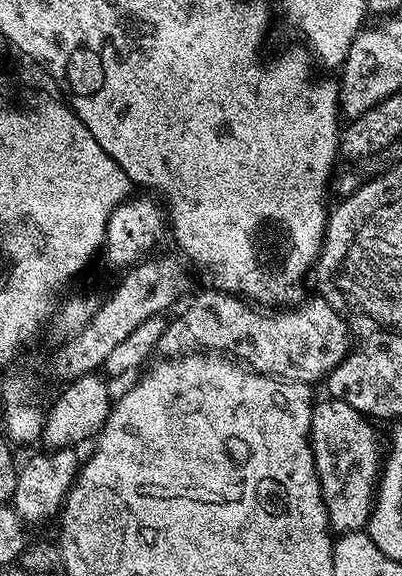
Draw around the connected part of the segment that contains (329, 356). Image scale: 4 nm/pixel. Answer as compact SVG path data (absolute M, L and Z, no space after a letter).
M205 287L173 322L170 320L166 324L156 352L170 358L212 351L244 363L255 373L268 373L271 377L282 377L284 381L301 381L312 386L313 381L326 378L330 370L350 353L351 329L349 333L348 323L324 297L311 297L292 307L274 311L269 307L258 307L238 294Z

